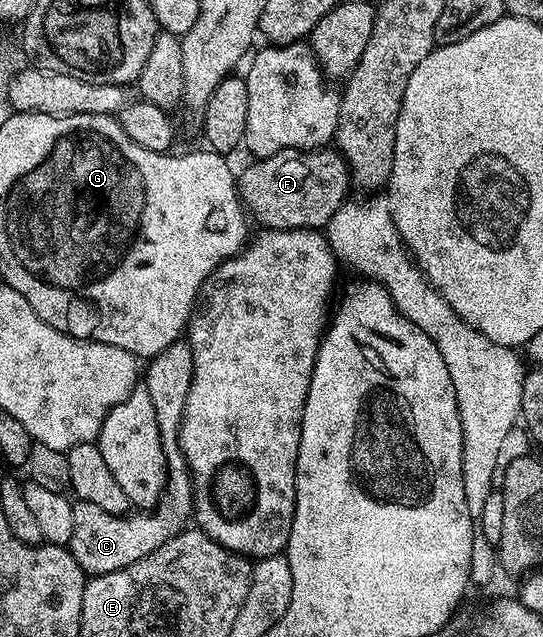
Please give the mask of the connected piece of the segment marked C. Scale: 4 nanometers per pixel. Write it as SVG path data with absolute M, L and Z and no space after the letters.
M180 338L172 342L168 348L161 350L161 354L150 357L145 375L142 377L142 387L149 390L149 398L153 398L153 410L157 410L157 426L161 430L161 442L167 459L167 489L163 491L163 497L159 499L154 508L147 510L135 510L130 515L117 515L106 513L93 502L79 500L72 503L73 510L73 538L69 545L73 558L82 566L88 577L104 576L113 570L121 570L157 550L165 542L172 540L177 533L184 531L192 523L195 511L195 488L191 485L191 471L187 469L187 463L183 457L183 451L179 445L179 431L185 414L185 398L189 398L189 386L193 382L193 354L191 345L186 339Z

